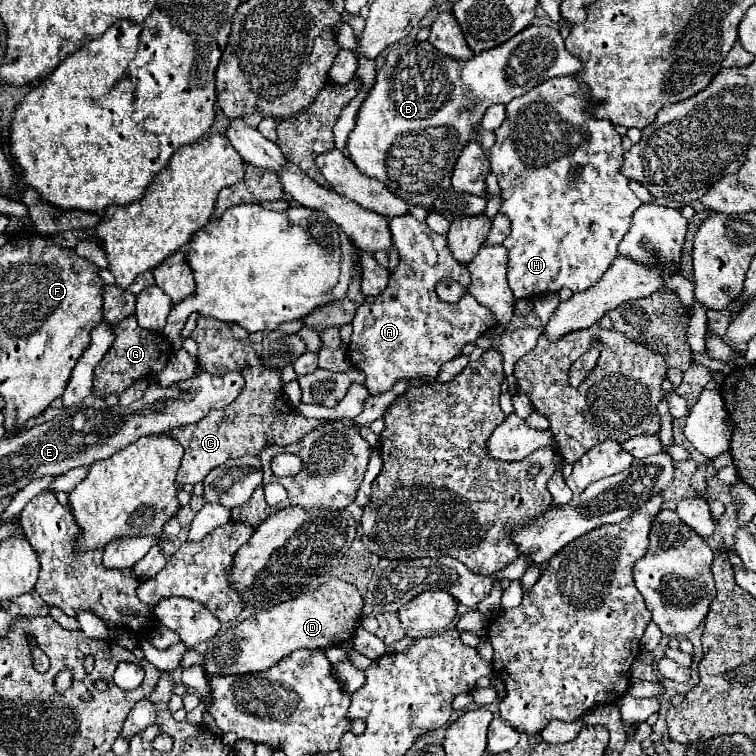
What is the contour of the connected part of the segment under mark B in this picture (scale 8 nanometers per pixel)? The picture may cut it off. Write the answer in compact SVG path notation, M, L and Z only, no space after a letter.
M528 26L512 40L500 44L500 48L480 52L466 62L446 58L430 42L404 42L388 52L384 66L378 70L376 82L358 112L356 128L348 136L346 150L364 176L380 180L406 204L430 208L438 192L450 188L450 176L460 150L472 140L472 128L480 124L488 106L508 104L512 98L530 92L534 86L550 78L570 76L580 68L580 60L570 56L560 32L552 26Z

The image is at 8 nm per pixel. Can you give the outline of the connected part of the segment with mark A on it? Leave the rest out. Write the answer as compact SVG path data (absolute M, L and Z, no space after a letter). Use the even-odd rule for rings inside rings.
M410 214L392 218L390 232L400 254L400 264L390 274L388 286L378 296L368 296L356 310L352 320L354 332L348 346L352 364L366 374L366 386L370 394L382 394L390 390L398 378L436 378L440 366L458 356L464 344L474 342L478 336L496 326L490 310L476 302L476 298L468 292L456 304L448 304L438 298L436 284L442 278L452 278L464 288L470 284L466 266L452 260L444 236L432 232L424 222L418 222ZM424 308L434 308L434 316L426 314ZM432 362L434 374L412 374L424 372ZM368 368L374 374L368 374Z

